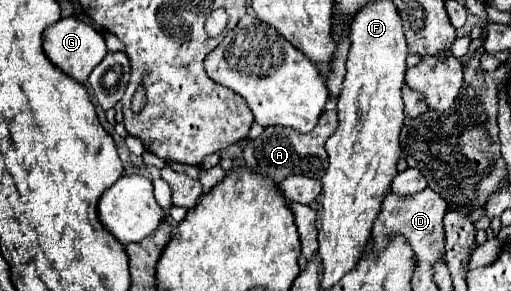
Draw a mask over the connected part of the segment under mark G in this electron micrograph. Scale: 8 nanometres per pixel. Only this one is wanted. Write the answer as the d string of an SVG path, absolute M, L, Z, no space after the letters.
M76 17L60 19L60 21L56 21L54 25L46 27L44 37L42 37L42 43L44 43L44 53L46 53L46 57L48 57L58 69L62 69L66 75L70 75L72 79L76 79L78 83L84 83L84 81L88 79L90 71L92 71L92 69L106 57L106 53L108 53L102 33L98 33L94 27L78 21Z

